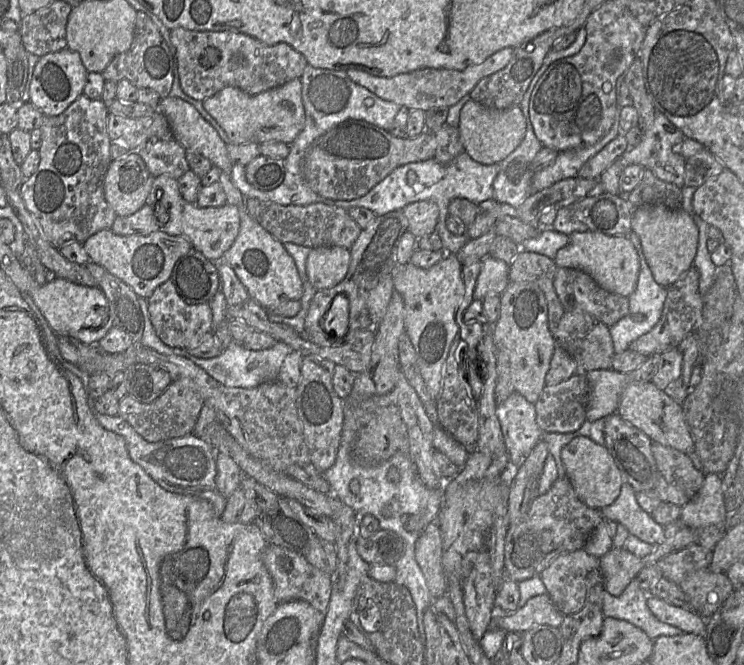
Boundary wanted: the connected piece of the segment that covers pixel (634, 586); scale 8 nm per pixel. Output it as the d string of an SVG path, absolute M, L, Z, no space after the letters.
M633 579L620 596L603 592L603 615L626 620L643 630L649 638L675 636L684 632L670 624L658 620L647 605L649 593L642 590L638 580Z

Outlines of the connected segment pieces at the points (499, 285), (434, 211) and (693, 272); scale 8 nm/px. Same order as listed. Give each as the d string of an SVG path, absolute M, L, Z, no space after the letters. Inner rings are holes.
M487 256L481 260L474 299L482 301L490 295L501 295L509 283L509 265L502 260Z
M414 202L405 206L402 211L408 220L408 231L416 239L429 236L435 231L439 218L439 208L435 202Z
M692 266L680 279L667 287L661 316L656 325L646 334L633 341L628 349L645 356L662 354L678 347L681 341L697 328L703 309L703 295L699 291L699 272Z

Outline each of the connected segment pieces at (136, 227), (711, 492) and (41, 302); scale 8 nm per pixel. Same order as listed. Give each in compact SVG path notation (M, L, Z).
M144 205L141 209L130 216L117 216L111 230L120 236L149 235L161 229L154 215L155 205Z
M704 475L697 495L682 506L680 521L698 533L698 544L714 550L725 533L723 525L728 517L725 508L722 476Z
M54 278L40 284L31 292L31 297L56 335L77 339L84 345L97 346L113 326L108 302L99 287L87 287Z

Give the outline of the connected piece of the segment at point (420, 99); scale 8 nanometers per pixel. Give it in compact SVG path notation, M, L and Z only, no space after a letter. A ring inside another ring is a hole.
M510 47L503 48L482 63L468 66L464 70L422 68L398 74L394 77L378 77L363 71L350 69L347 71L347 76L353 82L365 87L379 98L394 102L409 110L420 109L427 111L437 107L450 108L465 95L469 95L480 80L503 69L512 58L513 49Z

